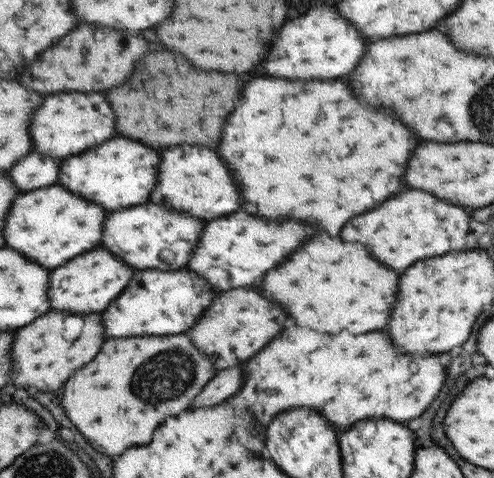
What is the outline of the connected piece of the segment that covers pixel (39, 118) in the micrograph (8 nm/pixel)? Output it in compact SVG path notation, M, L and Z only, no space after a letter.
M101 91L59 92L47 95L34 112L30 135L32 135L33 152L64 159L78 155L88 148L102 144L104 140L116 137L116 113L110 107L106 95Z

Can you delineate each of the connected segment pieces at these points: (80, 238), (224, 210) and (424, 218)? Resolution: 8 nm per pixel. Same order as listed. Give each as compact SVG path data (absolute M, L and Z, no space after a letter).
M62 184L25 191L16 196L12 210L8 212L4 246L16 248L24 257L30 256L32 261L46 268L58 268L100 245L108 216L106 212L110 211L84 200L84 197L72 193Z
M182 143L175 147L160 150L160 168L158 168L158 188L152 192L150 200L154 204L166 204L166 208L176 208L190 212L198 218L218 218L236 212L244 200L240 194L240 184L234 180L234 174L228 170L228 164L222 156L208 147Z
M406 190L360 216L360 242L368 242L366 246L378 260L394 270L402 270L418 260L466 248L466 238L471 233L470 222L472 216L462 206L454 206L422 190Z

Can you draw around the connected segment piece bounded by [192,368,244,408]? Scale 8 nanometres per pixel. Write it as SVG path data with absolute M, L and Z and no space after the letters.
M228 368L228 370L217 371L214 378L210 379L210 382L200 392L200 398L194 400L194 408L200 408L200 406L212 406L212 404L220 404L224 402L226 398L235 396L234 392L240 392L242 388L242 381L244 378L244 371L240 368Z

